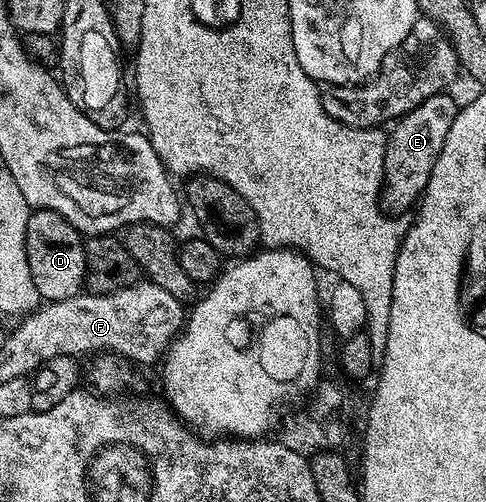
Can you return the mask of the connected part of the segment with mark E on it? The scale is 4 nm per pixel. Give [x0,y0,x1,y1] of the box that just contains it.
[380,94,459,214]

